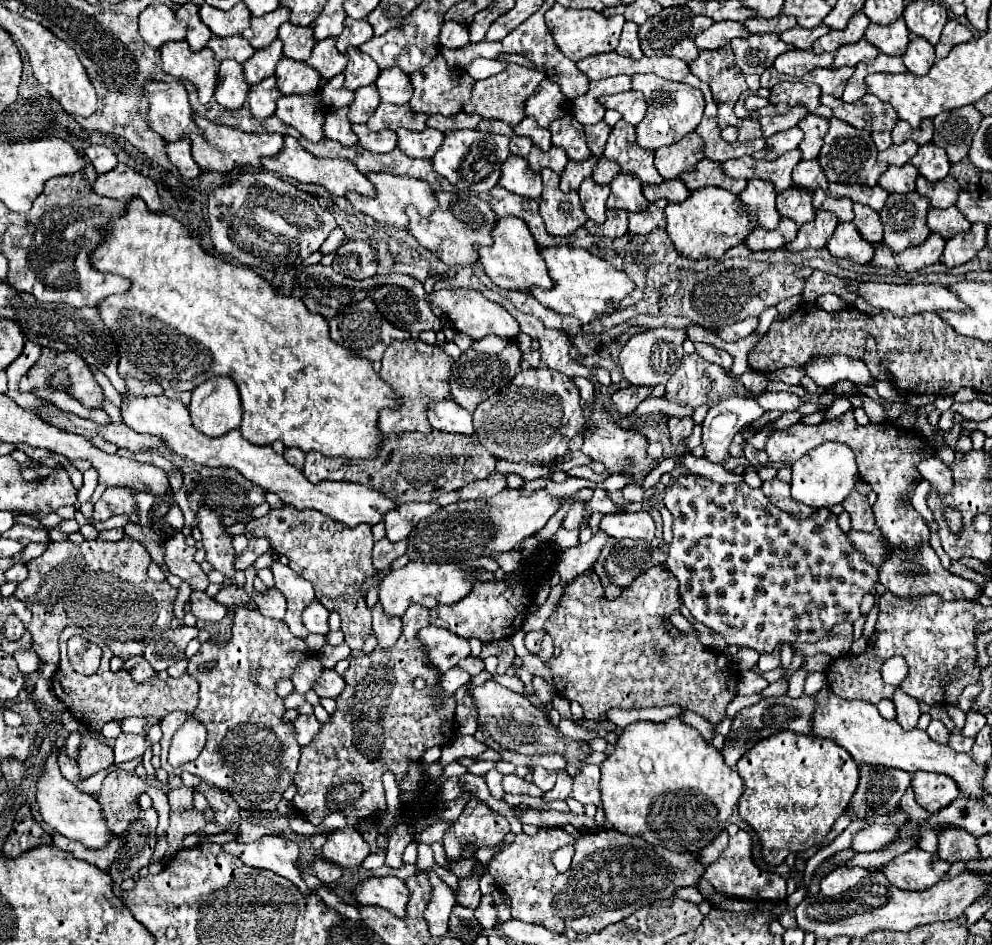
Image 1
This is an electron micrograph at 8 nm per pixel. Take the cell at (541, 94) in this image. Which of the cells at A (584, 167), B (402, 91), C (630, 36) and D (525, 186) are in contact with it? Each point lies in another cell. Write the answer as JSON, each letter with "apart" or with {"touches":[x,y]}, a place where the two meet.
{"A":"apart","B":"apart","C":"apart","D":"apart"}

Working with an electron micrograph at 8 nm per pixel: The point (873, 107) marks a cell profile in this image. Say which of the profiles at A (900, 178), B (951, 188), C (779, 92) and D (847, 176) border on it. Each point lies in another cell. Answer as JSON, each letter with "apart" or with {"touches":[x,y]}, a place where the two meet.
{"A":"apart","B":"apart","C":{"touches":[825,105]},"D":{"touches":[851,124]}}

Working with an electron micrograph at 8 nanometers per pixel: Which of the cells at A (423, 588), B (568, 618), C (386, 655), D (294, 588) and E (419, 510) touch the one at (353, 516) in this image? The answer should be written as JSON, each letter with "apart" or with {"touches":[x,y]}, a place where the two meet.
{"A":"apart","B":"apart","C":"apart","D":"apart","E":{"touches":[387,511]}}

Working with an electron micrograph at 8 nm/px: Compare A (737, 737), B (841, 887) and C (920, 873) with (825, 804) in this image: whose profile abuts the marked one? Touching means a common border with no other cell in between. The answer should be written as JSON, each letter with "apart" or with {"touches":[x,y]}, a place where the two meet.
{"A":{"touches":[770,736]},"B":"apart","C":"apart"}

